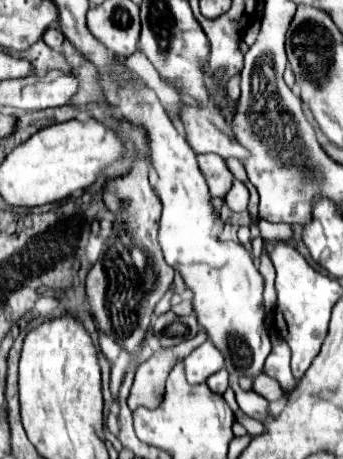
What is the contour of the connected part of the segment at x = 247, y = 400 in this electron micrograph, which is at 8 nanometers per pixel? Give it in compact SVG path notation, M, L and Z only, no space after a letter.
M233 384L233 390L235 390L235 396L237 396L239 408L247 416L251 416L251 418L255 418L259 422L265 422L269 418L269 402L261 394L257 394L253 390L249 390L249 392L241 390L239 384Z

